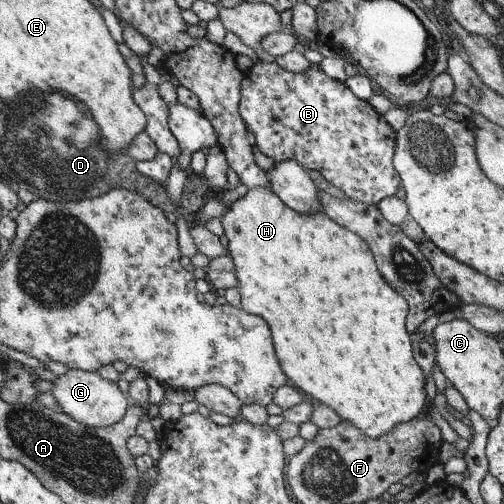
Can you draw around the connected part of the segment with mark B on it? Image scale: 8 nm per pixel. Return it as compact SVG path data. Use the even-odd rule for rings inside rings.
M276 61L254 63L241 82L239 111L250 137L265 163L295 160L304 168L318 170L330 184L340 188L348 199L377 206L383 195L396 194L401 178L395 171L393 156L396 130L378 114L369 101L357 97L345 83L330 78L319 64L312 63L304 72L284 70Z

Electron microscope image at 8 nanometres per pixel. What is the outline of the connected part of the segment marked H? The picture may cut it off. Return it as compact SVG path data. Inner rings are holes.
M259 186L247 190L247 193L228 206L220 218L224 228L228 250L232 257L231 269L238 279L238 290L241 296L241 306L249 313L261 316L271 328L275 353L281 369L286 373L288 383L300 389L302 394L313 398L315 403L328 405L334 409L342 421L351 422L366 436L376 438L390 432L396 425L408 422L413 418L422 416L426 406L426 392L424 384L426 378L422 369L412 355L412 344L406 328L409 304L406 299L396 292L381 275L374 255L365 240L354 234L350 229L339 225L330 219L324 211L314 211L313 214L301 215L299 212L286 206L270 187Z

